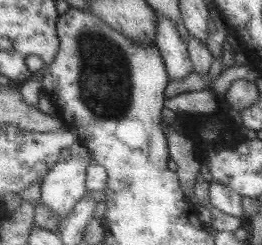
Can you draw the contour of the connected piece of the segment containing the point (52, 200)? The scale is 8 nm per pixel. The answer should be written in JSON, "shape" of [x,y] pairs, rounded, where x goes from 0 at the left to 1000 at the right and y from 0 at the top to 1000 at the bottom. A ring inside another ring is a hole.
{"shape":[[[271,641],[214,665],[156,743],[153,820],[240,902],[282,837],[336,788],[328,690],[355,665],[328,641]]]}

